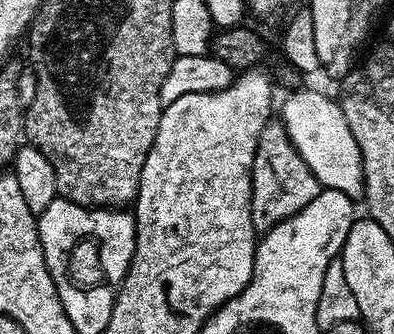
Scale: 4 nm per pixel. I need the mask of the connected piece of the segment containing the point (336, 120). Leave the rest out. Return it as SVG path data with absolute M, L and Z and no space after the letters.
M297 88L285 103L279 106L279 121L284 126L293 147L303 156L307 168L326 190L343 192L354 200L365 196L365 161L361 155L351 124L343 116L343 108L336 97L328 98L317 90Z

